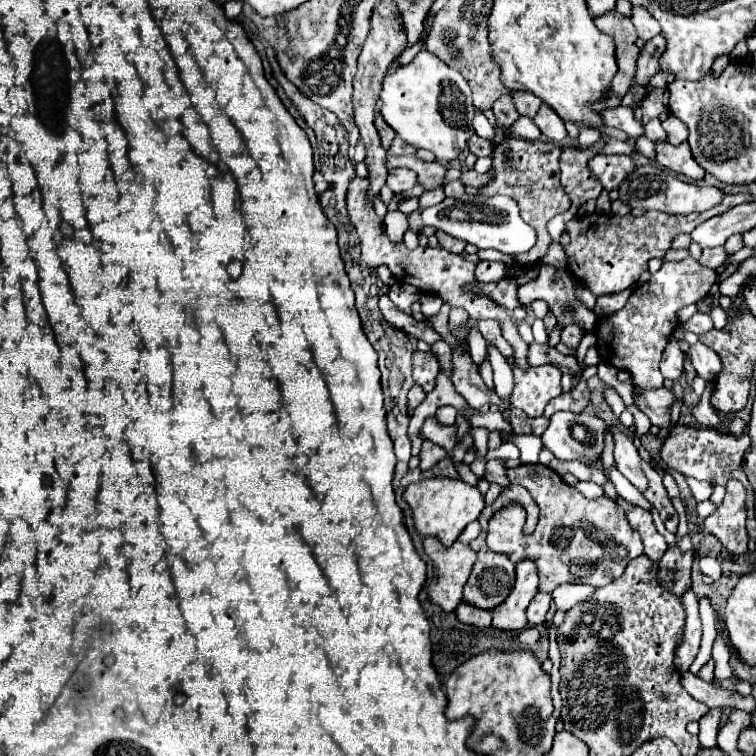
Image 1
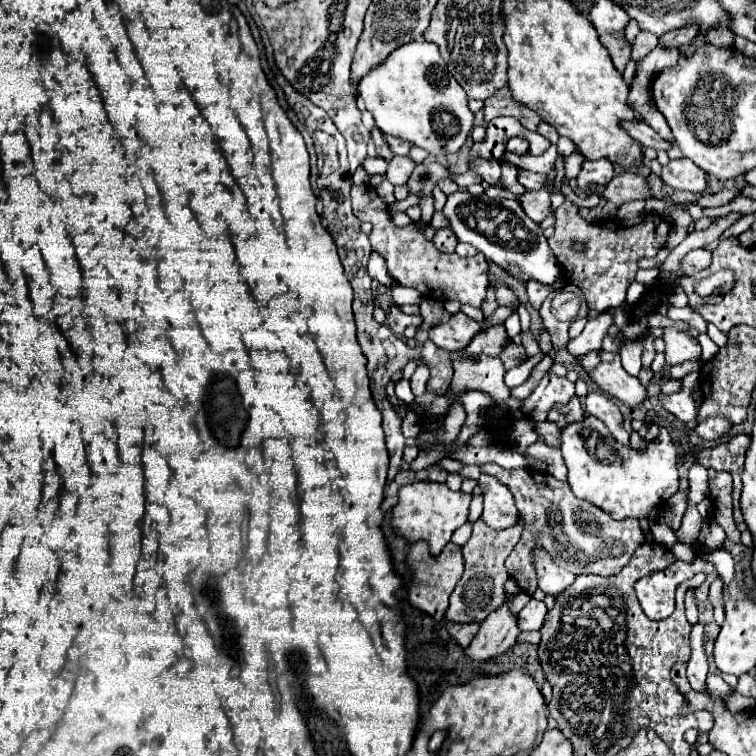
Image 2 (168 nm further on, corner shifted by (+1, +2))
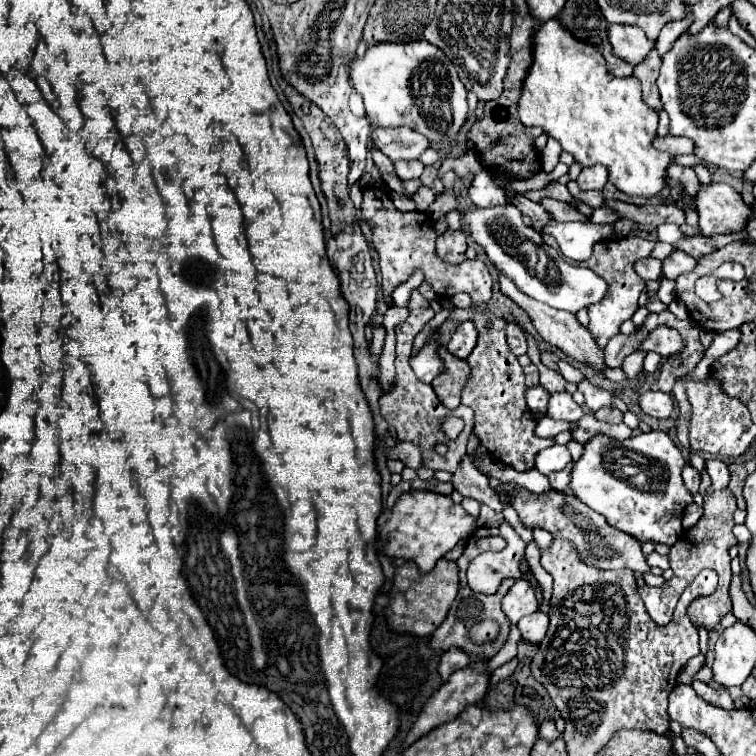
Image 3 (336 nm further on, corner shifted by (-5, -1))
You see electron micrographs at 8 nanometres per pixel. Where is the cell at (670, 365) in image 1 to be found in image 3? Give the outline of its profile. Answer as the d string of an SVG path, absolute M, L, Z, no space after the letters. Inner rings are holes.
M647 353L645 363L643 363L643 369L645 369L647 373L655 373L655 371L661 367L661 363L663 363L663 357L661 357L661 355L657 355L657 353Z

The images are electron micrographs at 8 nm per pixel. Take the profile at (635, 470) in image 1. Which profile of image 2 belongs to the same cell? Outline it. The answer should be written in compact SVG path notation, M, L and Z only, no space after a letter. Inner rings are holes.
M589 392L585 396L585 410L587 414L605 422L605 426L613 432L617 444L629 446L629 434L621 426L621 410L613 398L607 398L601 392Z

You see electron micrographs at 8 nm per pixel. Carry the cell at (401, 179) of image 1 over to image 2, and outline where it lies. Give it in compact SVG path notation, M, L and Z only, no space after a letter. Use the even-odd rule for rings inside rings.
M393 156L393 160L389 162L385 178L395 186L397 184L407 184L407 180L413 174L413 168L415 168L415 162L409 156Z

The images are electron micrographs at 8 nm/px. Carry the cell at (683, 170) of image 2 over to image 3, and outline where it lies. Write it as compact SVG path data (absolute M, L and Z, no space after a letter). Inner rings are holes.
M725 183L701 185L695 195L695 205L699 211L699 227L703 235L741 231L751 213L741 195Z

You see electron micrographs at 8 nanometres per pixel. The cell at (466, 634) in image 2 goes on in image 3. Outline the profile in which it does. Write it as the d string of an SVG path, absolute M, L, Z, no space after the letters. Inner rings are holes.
M451 647L451 649L441 657L441 665L439 665L441 679L447 681L453 671L467 667L467 663L469 663L469 655L467 655L463 649L459 649L459 647Z

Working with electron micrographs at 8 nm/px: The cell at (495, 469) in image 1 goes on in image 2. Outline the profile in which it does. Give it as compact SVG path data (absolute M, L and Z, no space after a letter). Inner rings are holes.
M481 474L477 484L481 486L485 500L481 520L495 530L505 530L513 526L517 522L517 508L509 488L505 488L505 484L487 474Z

